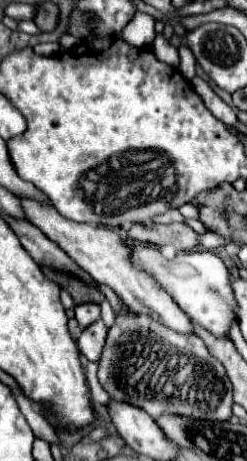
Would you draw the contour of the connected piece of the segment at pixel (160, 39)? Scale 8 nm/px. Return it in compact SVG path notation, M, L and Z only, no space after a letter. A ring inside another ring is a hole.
M157 33L155 41L151 45L151 51L155 53L157 59L165 61L167 65L171 65L171 67L179 65L179 53L177 53L177 49L173 45L169 45L169 41L167 41L167 37L163 33Z

